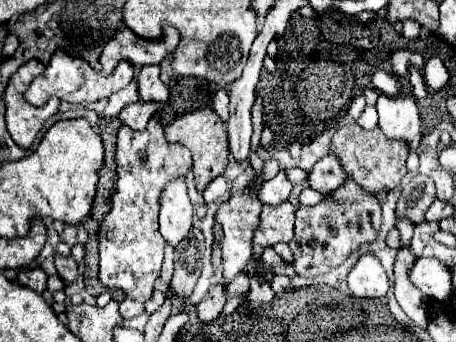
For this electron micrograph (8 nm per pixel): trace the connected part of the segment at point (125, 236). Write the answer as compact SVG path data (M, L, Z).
M157 118L149 120L143 132L135 132L129 126L121 126L117 132L117 184L111 200L111 212L105 216L99 228L99 280L107 288L123 290L127 296L119 304L123 318L135 318L143 314L143 306L153 294L153 282L159 276L165 240L157 228L159 192L171 176L185 176L191 168L191 154L181 144L167 142L163 126Z

